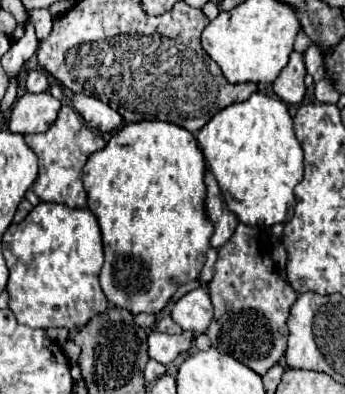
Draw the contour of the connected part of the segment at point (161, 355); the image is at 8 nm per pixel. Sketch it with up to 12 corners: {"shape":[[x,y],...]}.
{"shape":[[193,331],[149,333],[149,357],[167,365],[191,349]]}

